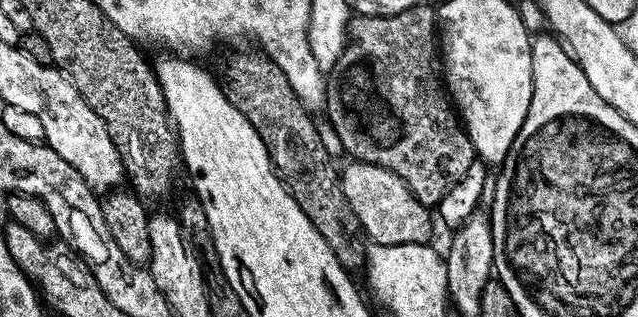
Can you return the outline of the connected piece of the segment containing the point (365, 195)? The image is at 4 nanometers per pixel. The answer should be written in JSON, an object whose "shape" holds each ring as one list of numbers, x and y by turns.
{"shape":[[350,161,346,168,341,168,340,174,344,197,348,197,348,205,352,205,352,213,356,213,365,238,371,244,412,245,431,242,430,234,434,231,435,223,431,208,416,201,408,185,396,177,396,173,380,165]]}

